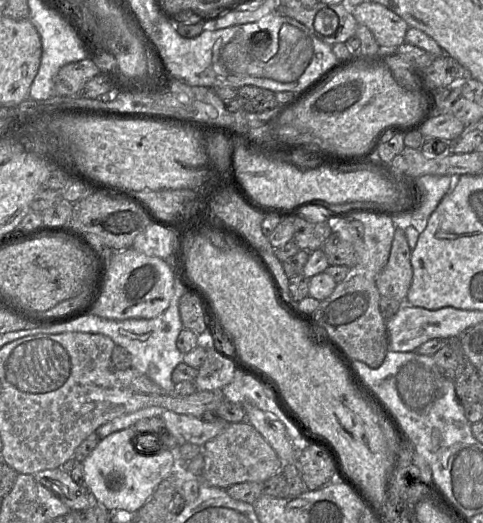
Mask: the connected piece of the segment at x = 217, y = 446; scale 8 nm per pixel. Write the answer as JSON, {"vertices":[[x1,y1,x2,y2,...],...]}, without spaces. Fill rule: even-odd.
{"vertices":[[248,421,229,424,222,433,202,446,202,454,202,480,222,489,245,482,264,483,276,474,282,473,284,466,275,450]]}

